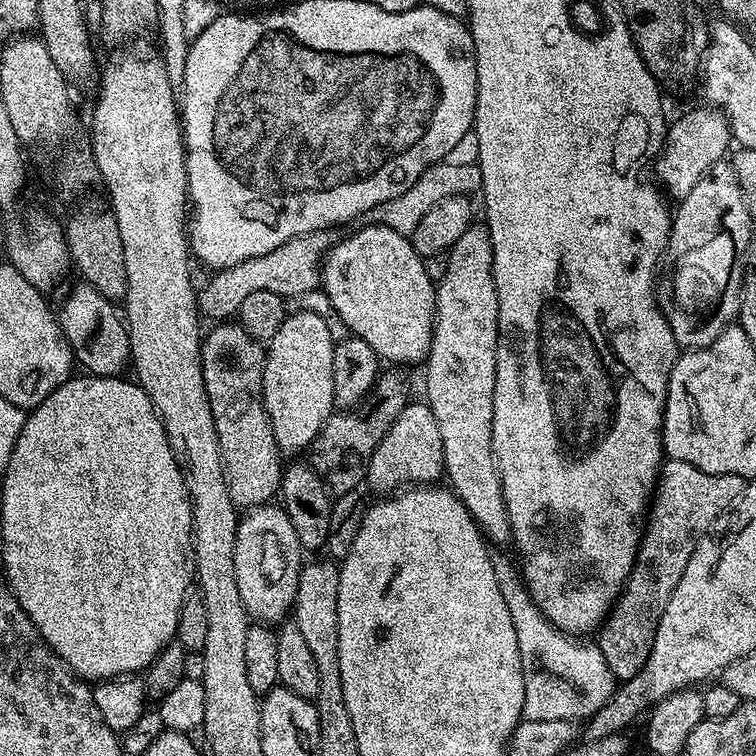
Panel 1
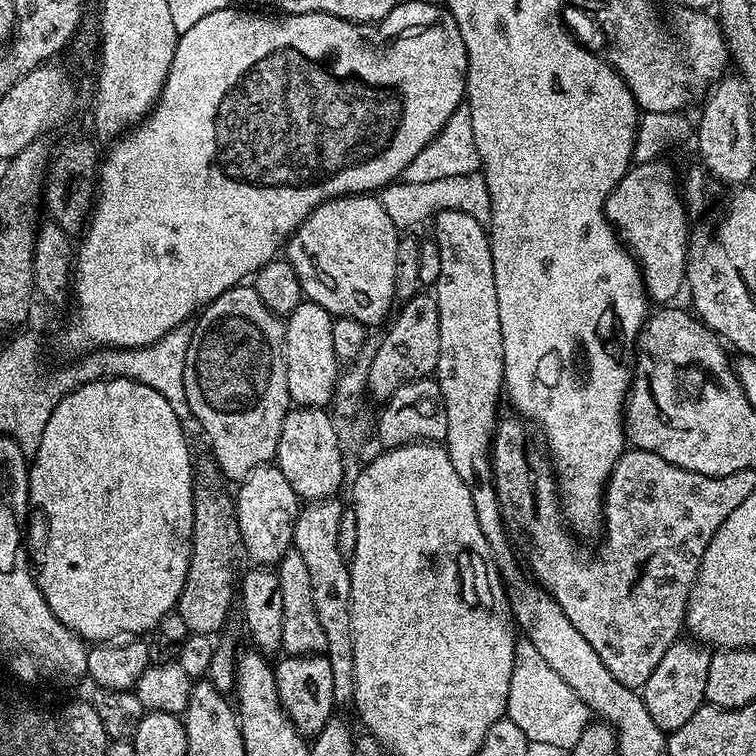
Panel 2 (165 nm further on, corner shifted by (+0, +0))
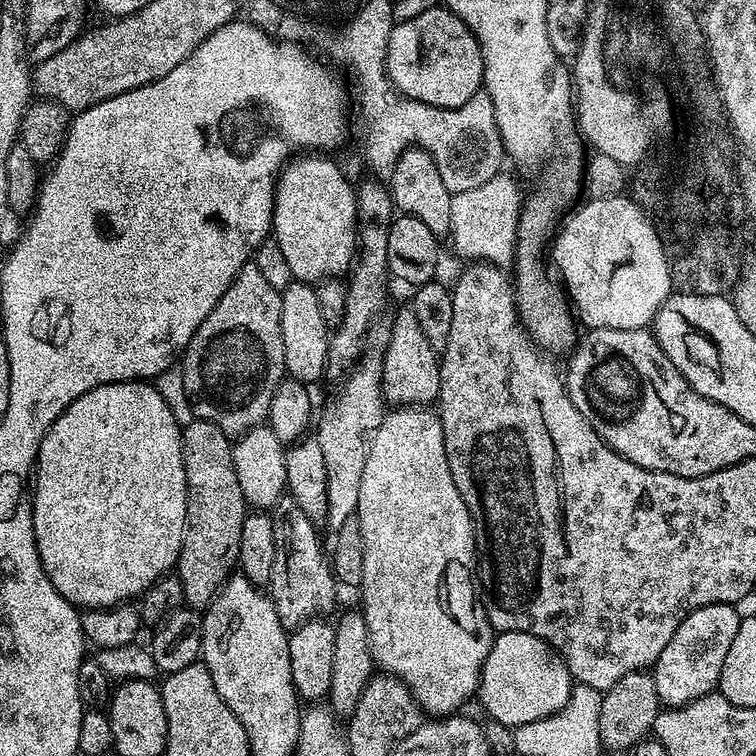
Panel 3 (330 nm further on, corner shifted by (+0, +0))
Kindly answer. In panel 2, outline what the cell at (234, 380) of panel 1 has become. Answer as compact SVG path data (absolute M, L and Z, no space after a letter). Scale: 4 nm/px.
M247 283L236 284L226 290L195 317L190 350L186 350L186 402L190 402L192 420L200 423L201 430L212 443L211 459L225 481L242 481L250 470L275 461L282 422L292 404L290 390L286 386L285 327L285 321L271 312Z

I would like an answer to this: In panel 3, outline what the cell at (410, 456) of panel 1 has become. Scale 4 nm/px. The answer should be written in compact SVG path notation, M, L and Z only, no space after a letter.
M411 307L398 309L388 328L380 385L385 401L392 406L428 406L440 395L440 356L437 349L430 346Z

